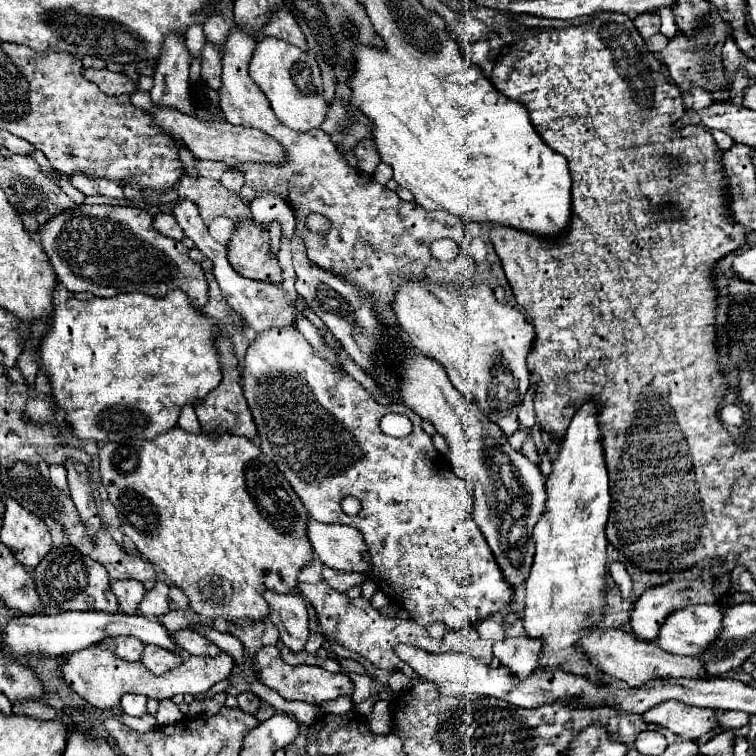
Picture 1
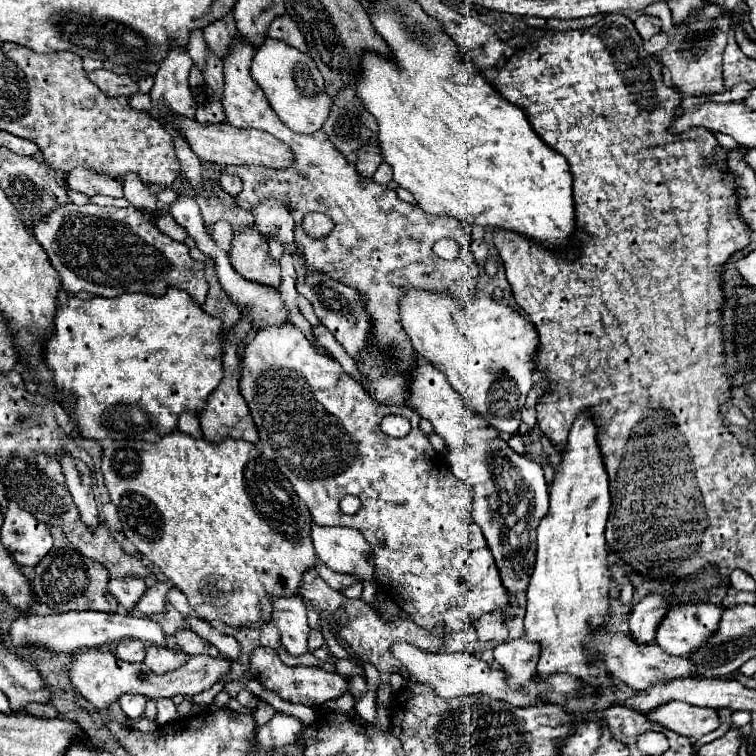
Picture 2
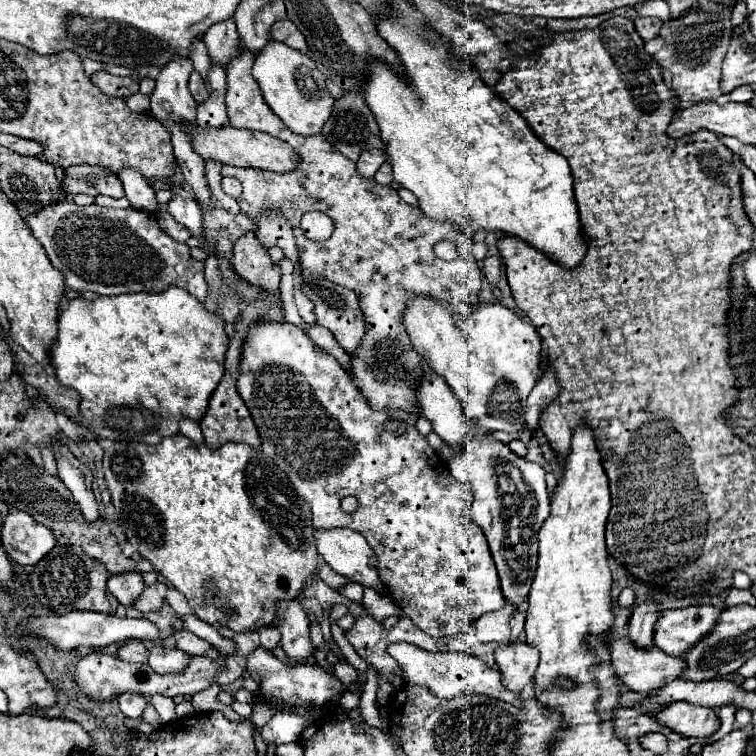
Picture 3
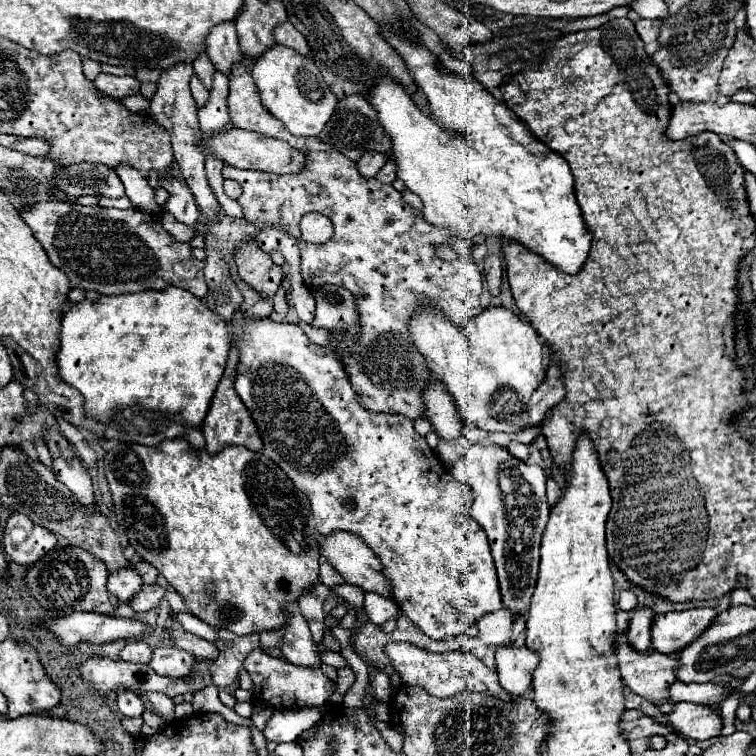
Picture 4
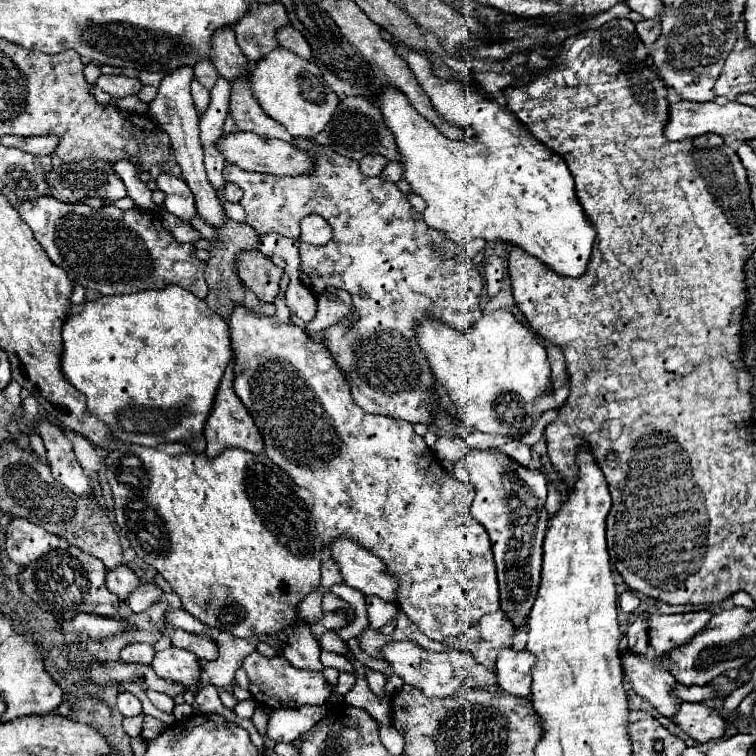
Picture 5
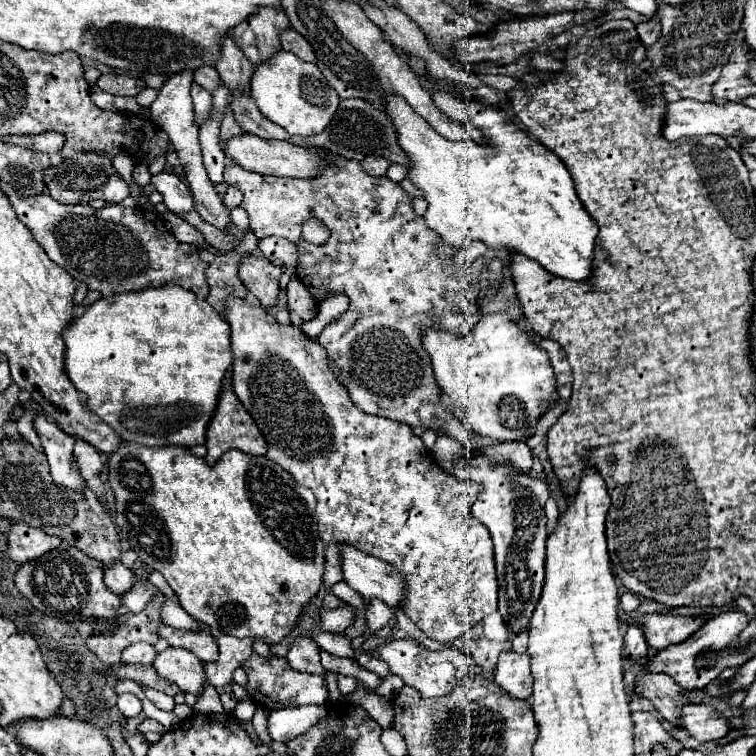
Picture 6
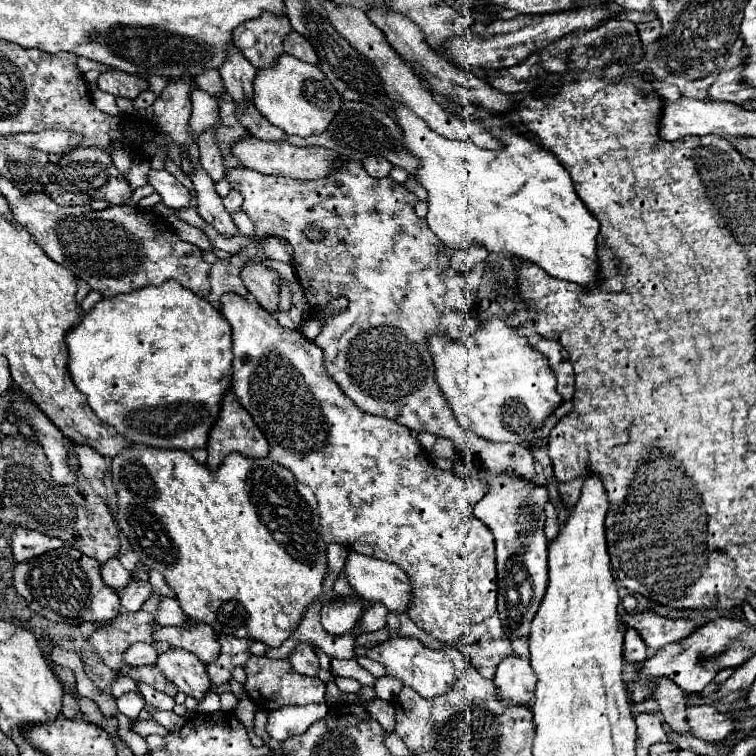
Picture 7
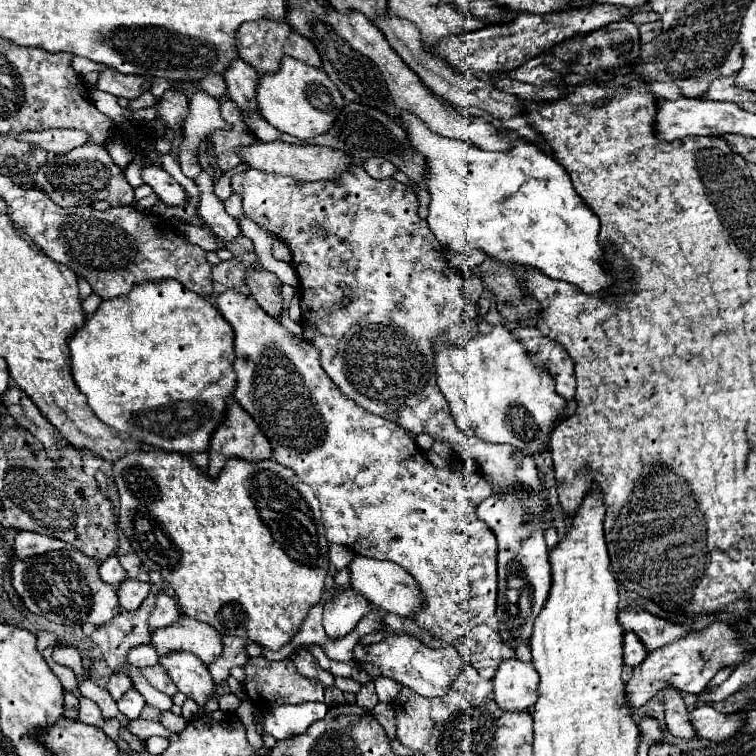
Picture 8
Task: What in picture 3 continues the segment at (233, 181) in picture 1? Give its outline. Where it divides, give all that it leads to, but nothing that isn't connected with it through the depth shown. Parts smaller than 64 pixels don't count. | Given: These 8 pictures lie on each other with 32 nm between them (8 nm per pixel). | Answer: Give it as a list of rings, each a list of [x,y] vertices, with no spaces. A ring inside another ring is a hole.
[[[222,178],[222,188],[224,188],[224,192],[226,192],[228,196],[232,196],[232,198],[238,198],[238,196],[242,194],[242,186],[240,186],[238,180],[234,180],[234,178]]]

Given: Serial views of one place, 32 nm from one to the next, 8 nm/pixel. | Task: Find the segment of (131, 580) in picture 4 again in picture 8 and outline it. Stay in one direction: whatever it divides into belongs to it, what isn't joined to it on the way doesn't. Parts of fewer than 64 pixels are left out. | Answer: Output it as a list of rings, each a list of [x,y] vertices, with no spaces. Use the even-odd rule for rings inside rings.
[[[108,556],[106,560],[100,562],[100,576],[104,582],[112,584],[112,586],[118,586],[124,578],[126,578],[126,570],[120,566],[118,562],[118,556]]]

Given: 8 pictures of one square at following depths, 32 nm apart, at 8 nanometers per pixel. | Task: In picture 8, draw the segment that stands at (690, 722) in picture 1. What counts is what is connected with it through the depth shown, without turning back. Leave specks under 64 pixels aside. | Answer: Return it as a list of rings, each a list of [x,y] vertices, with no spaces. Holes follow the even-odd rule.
[[[700,706],[692,712],[692,724],[698,734],[698,738],[708,738],[710,742],[724,742],[732,738],[748,720],[748,716],[742,716],[746,710],[740,710],[736,714],[722,714],[716,712],[712,706]]]

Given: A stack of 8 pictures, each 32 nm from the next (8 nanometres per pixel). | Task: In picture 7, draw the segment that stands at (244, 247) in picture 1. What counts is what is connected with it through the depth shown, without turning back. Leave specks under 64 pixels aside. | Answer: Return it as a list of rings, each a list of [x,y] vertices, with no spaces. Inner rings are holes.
[[[250,262],[242,270],[242,280],[244,280],[244,286],[248,288],[248,292],[258,300],[258,304],[266,312],[270,312],[270,314],[278,312],[280,276],[274,270],[266,268],[262,262]]]

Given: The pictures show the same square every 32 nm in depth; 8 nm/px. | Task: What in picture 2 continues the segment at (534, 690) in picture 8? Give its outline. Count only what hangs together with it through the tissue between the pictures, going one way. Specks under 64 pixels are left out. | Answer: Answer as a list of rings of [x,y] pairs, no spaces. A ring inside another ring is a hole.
[[[526,638],[502,642],[494,648],[494,658],[502,666],[510,688],[522,688],[536,674],[538,644],[530,644]]]

